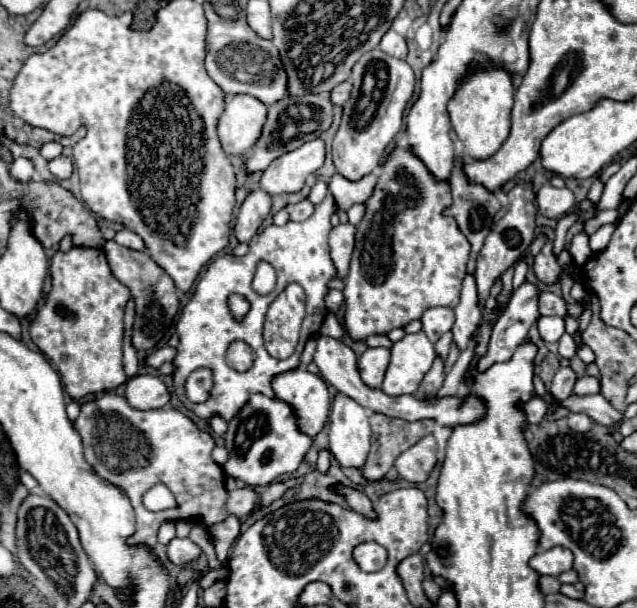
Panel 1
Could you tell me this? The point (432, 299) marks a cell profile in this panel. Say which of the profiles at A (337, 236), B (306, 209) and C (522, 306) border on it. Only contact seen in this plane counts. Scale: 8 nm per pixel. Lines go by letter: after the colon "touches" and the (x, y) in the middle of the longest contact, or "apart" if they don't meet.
A: touches (351, 254)
B: apart
C: apart

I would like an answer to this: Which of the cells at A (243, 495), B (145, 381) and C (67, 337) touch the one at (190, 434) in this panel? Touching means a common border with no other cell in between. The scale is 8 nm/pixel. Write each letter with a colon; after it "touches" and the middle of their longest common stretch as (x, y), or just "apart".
A: touches (225, 502)
B: touches (141, 411)
C: touches (103, 393)

